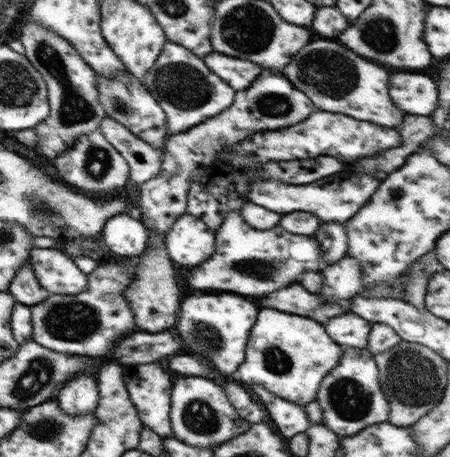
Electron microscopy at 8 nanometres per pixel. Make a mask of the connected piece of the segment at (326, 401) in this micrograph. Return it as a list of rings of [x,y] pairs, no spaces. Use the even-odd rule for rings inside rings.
[[[343,348],[337,367],[333,367],[317,391],[317,403],[323,408],[323,425],[341,438],[351,437],[373,424],[387,422],[389,402],[379,383],[379,372],[368,349]]]

